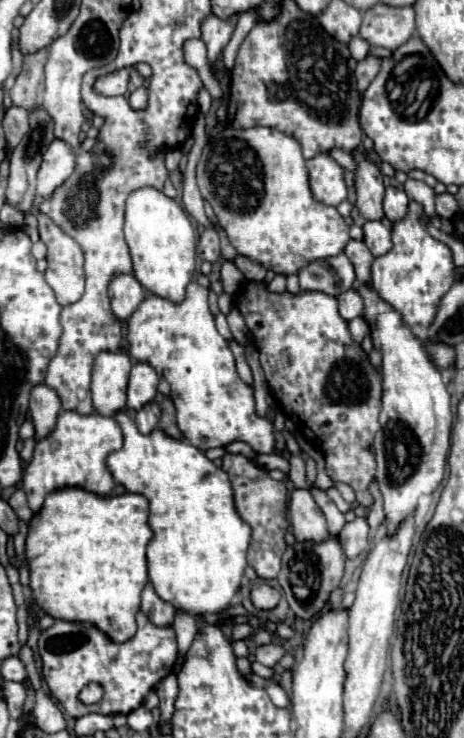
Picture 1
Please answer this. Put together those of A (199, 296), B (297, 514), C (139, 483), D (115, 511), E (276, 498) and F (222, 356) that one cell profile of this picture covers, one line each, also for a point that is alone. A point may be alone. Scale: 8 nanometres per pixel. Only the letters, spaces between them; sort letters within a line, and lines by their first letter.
A F
B
C
D
E

